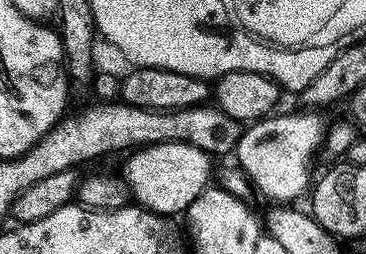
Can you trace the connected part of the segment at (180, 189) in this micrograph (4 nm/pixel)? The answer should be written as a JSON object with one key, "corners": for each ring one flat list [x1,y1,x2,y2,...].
{"corners":[[168,140,157,144,148,144,131,151,122,168,121,179,141,207,149,212,171,218,185,213,186,207,206,191,210,180,210,160,207,153,201,152,191,144,181,144,179,140]]}

